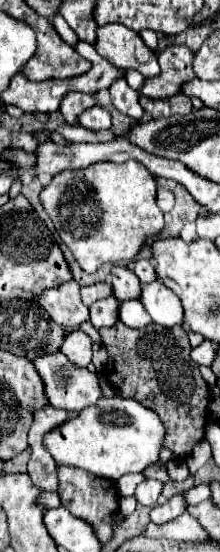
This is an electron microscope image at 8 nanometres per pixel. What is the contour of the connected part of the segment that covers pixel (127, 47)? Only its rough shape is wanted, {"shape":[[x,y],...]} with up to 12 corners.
{"shape":[[123,24],[97,28],[95,48],[117,68],[145,78],[157,54]]}

